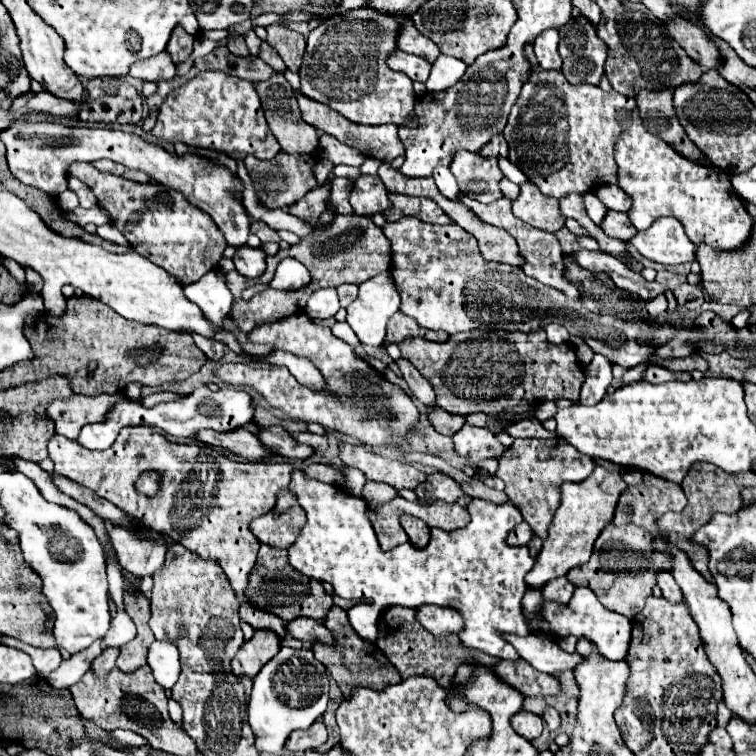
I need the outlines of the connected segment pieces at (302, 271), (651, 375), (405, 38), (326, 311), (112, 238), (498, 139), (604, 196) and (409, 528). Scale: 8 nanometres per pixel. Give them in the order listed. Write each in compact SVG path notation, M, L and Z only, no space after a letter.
M284 258L278 264L278 270L276 270L270 286L278 288L278 290L300 290L308 282L310 282L310 274L308 274L306 266L302 266L294 258Z
M650 366L644 374L644 380L646 382L652 382L652 384L660 384L660 382L670 382L670 380L682 380L682 382L688 382L692 376L688 372L672 372L668 368L662 368L662 366Z
M410 18L404 20L404 24L400 26L400 32L398 32L396 42L398 42L398 48L400 48L400 50L410 52L410 54L418 54L418 56L422 56L426 62L430 62L430 64L434 64L434 60L436 60L438 54L440 54L440 50L438 50L438 46L436 46L434 42L430 42L430 40L428 40L426 36L422 36L422 34L418 34L418 30L414 28L414 24L412 24Z
M326 288L326 290L318 290L310 296L304 312L312 320L330 320L330 318L334 318L338 308L340 308L340 304L338 304L336 288Z
M106 224L106 226L100 226L98 228L98 236L100 238L104 238L104 240L108 240L108 242L116 242L116 244L124 244L124 246L128 246L128 242L126 242L126 238L112 226L112 224Z
M498 134L486 146L482 146L482 150L478 150L478 154L482 154L482 156L494 156L494 158L508 156L508 144L506 144L504 136Z
M606 184L606 186L600 186L596 190L596 196L604 202L604 206L608 210L618 210L618 212L628 212L632 202L630 202L630 196L622 192L622 188L618 188L616 184Z
M404 514L400 518L400 522L402 522L402 528L406 530L406 534L410 538L410 544L416 548L426 548L428 540L430 540L430 528L420 518L414 518L408 514Z

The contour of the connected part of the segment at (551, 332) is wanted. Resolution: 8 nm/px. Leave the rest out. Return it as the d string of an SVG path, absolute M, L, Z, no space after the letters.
M548 324L546 328L546 338L550 344L564 344L564 342L570 342L570 332L560 326L560 324Z

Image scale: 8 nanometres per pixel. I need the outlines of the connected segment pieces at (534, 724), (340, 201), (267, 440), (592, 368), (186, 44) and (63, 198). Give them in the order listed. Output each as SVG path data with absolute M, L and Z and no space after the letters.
M520 710L518 716L512 718L512 728L524 736L526 740L536 740L540 734L542 734L542 728L544 728L544 722L540 716L532 714L532 712L526 712L526 710Z
M330 178L330 198L328 198L328 208L332 208L336 214L352 214L352 206L348 204L348 190L352 190L354 180L350 178Z
M272 426L268 430L260 430L258 438L278 456L306 460L306 458L310 458L314 454L314 450L310 446L298 444L282 426Z
M594 354L594 360L586 368L586 380L582 386L580 404L586 406L598 404L604 398L610 382L612 382L612 362L608 362L608 358L602 354Z
M174 28L166 52L172 56L174 64L182 64L190 54L192 54L192 46L194 46L194 38L188 36L182 28Z
M66 190L66 192L62 192L62 194L58 196L58 204L60 204L62 210L70 212L70 210L78 208L78 196L76 196L72 190Z

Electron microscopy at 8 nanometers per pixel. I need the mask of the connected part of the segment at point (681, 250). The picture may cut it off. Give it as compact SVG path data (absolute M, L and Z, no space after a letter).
M660 218L648 230L638 232L630 244L648 260L676 266L694 260L694 244L686 238L676 218Z

